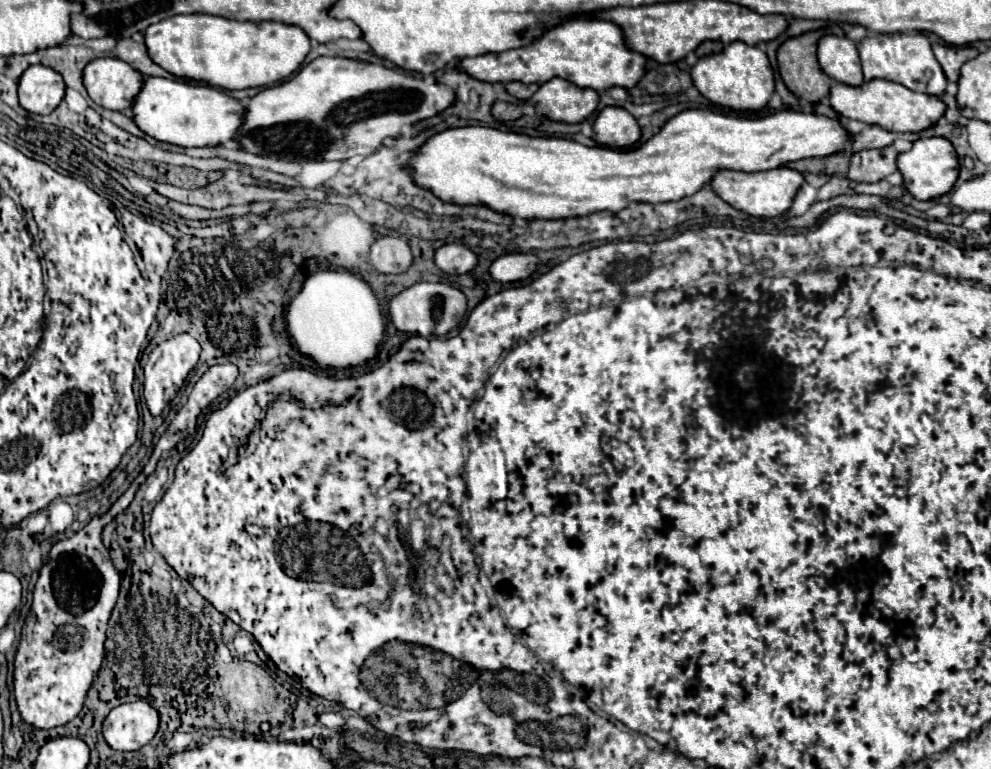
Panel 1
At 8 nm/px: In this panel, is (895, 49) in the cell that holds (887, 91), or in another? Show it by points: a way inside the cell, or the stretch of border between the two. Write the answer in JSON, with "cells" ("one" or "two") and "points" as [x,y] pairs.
{"cells":"two","points":[[865,81],[875,79],[889,80],[890,82],[902,84],[902,86],[914,90],[914,92],[941,97]]}

